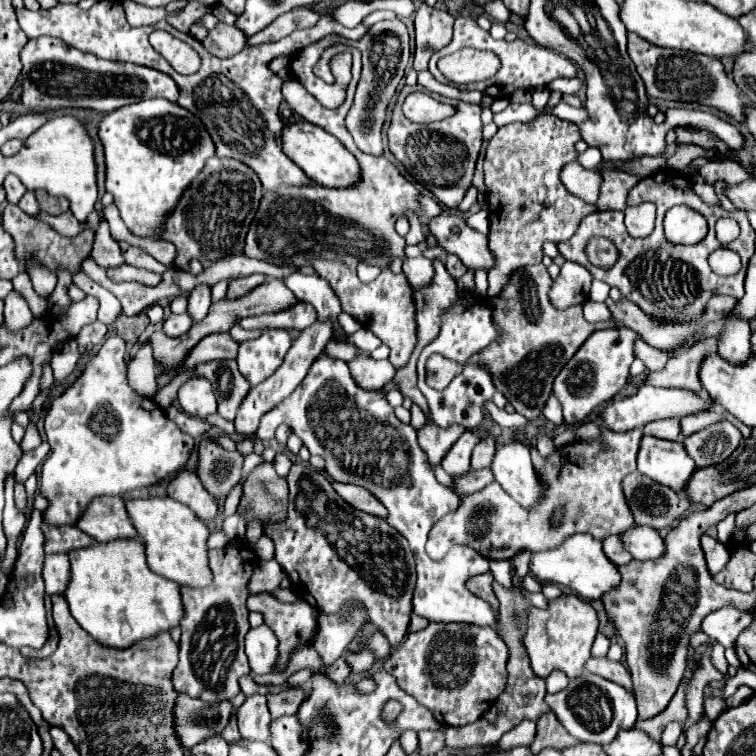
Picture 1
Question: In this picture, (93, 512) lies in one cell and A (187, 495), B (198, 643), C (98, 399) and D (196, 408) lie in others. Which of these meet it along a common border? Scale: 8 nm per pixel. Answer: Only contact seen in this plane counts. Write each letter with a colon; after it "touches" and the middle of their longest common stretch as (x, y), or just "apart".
A: apart
B: apart
C: touches (90, 501)
D: apart

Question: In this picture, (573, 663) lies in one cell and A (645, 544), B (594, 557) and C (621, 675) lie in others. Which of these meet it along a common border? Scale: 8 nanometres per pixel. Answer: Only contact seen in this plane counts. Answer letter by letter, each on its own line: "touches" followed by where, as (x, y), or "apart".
A: apart
B: touches (579, 596)
C: touches (585, 662)

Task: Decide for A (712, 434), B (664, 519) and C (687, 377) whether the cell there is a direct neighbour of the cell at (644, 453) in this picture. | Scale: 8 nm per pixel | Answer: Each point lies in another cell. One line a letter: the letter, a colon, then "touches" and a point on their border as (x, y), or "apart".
A: touches (688, 453)
B: touches (658, 482)
C: apart

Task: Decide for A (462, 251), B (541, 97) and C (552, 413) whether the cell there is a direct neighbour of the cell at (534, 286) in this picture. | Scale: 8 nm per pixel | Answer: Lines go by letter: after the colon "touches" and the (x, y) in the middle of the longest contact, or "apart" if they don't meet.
A: apart
B: apart
C: touches (545, 403)

